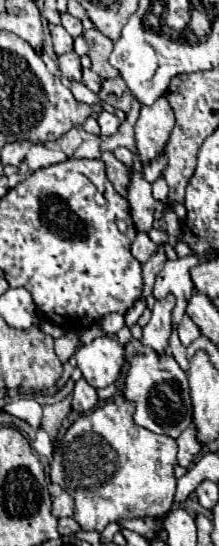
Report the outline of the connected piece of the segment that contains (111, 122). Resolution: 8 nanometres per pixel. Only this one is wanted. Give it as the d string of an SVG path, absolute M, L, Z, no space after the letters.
M100 112L98 116L98 124L102 128L102 136L112 136L118 132L118 126L120 126L120 118L116 114L110 114L110 112Z

